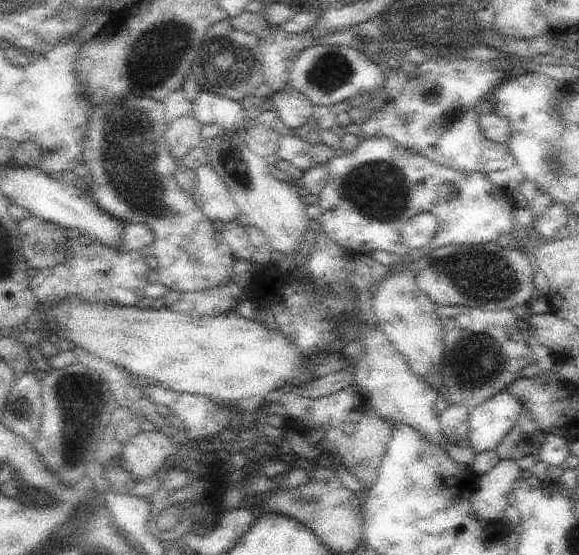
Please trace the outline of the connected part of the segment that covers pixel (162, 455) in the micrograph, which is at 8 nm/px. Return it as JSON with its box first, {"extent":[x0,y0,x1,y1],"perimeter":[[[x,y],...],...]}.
{"extent":[119,429,177,480],"perimeter":[[[140,429],[124,446],[119,462],[127,472],[142,480],[154,475],[177,448],[168,436]]]}

